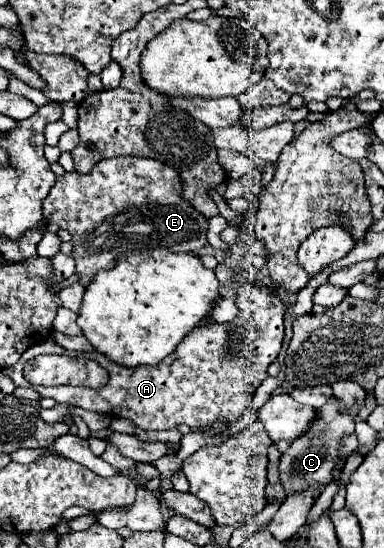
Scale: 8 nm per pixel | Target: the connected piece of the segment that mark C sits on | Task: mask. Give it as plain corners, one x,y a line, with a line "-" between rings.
329,399
329,403
321,407
319,419
313,421
311,429
303,437
293,441
289,451
283,453
281,463
279,463
281,483
289,493
313,489
315,495
319,495
321,489
325,489
325,485
333,481
331,473
333,473
333,469
339,461
337,459
337,449
339,449
341,437
355,431
355,419
357,419
355,413
359,411
359,407
353,405
353,407
347,407
347,415
339,415
339,411
337,411
339,405
343,405
339,399

